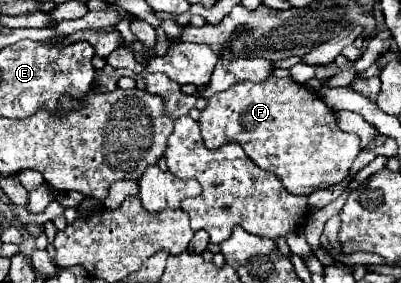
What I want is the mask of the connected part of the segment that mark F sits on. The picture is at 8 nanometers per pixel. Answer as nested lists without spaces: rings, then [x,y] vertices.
[[[268,77],[258,85],[236,83],[208,99],[198,123],[208,149],[218,149],[230,141],[242,145],[260,169],[274,173],[294,195],[310,195],[342,183],[360,153],[360,137],[340,131],[334,111],[324,99],[292,77]]]

